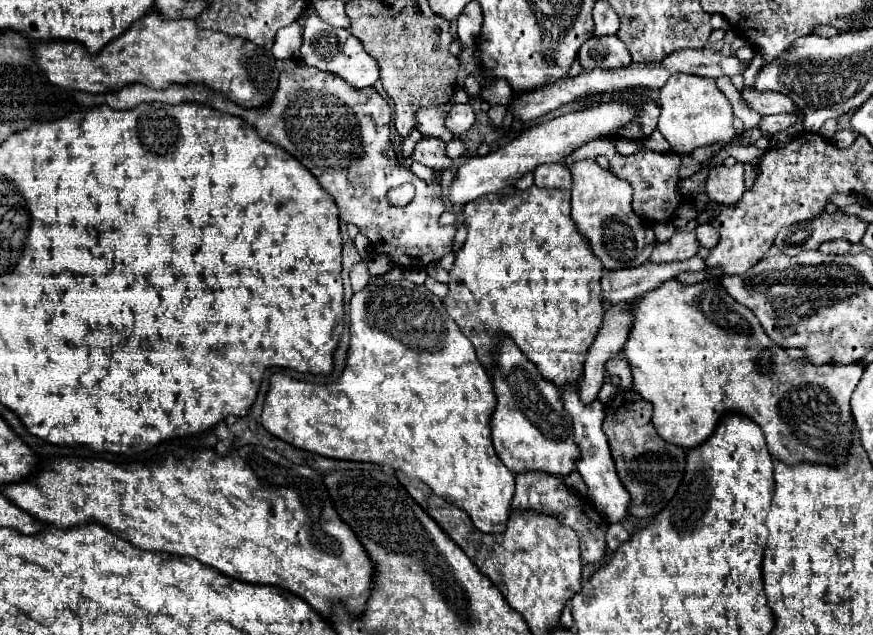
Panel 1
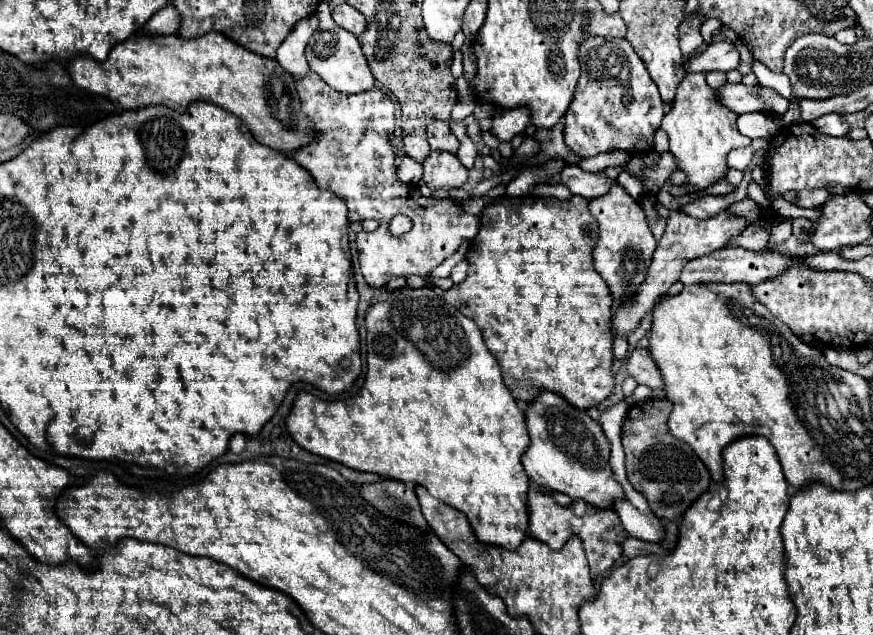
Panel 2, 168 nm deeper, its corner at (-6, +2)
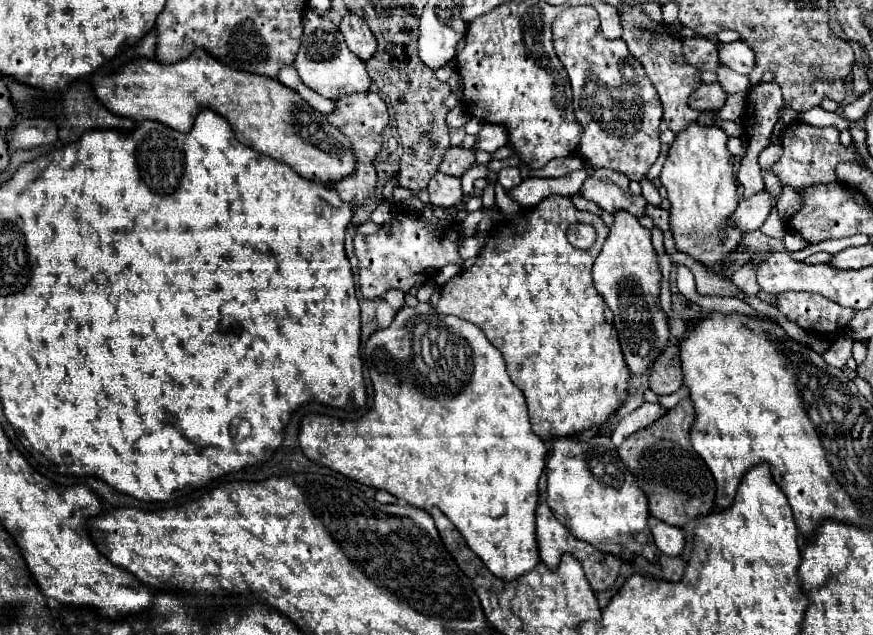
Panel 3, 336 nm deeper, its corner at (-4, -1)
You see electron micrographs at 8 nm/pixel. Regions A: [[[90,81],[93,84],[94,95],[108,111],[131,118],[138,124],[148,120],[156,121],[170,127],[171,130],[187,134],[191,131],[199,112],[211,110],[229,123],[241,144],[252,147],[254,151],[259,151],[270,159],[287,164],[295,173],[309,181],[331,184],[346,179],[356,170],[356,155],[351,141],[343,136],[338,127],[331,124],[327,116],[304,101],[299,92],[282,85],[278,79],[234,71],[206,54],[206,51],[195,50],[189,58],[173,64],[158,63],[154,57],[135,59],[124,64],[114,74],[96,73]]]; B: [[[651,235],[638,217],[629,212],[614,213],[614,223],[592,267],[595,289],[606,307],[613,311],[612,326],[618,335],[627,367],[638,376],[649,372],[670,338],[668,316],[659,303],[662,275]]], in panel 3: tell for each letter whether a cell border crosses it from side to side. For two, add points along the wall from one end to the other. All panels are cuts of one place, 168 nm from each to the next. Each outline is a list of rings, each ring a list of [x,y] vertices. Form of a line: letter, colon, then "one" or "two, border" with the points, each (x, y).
A: one
B: one

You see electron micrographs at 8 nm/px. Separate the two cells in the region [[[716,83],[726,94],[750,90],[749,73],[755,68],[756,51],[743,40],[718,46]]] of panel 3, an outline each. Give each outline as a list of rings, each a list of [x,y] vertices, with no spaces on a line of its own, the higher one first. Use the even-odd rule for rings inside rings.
[[[743,40],[734,43],[720,44],[718,46],[718,60],[726,68],[748,76],[751,70],[755,68],[756,51],[753,51]]]
[[[720,61],[716,67],[715,75],[716,83],[719,83],[719,86],[722,87],[722,91],[726,94],[737,93],[743,90],[746,91],[751,88],[748,76],[740,75],[740,73],[726,68]]]

